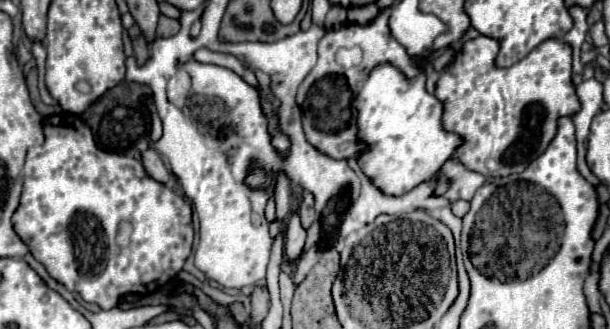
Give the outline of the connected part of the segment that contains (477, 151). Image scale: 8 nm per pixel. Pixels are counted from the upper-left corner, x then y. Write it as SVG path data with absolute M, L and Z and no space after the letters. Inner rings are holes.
M477 36L467 40L453 62L441 72L435 86L435 98L443 104L443 128L461 138L453 158L483 176L509 176L523 172L557 134L557 120L561 116L571 116L579 108L571 82L571 48L563 40L545 40L509 68L493 66L497 50L499 42L493 38Z

